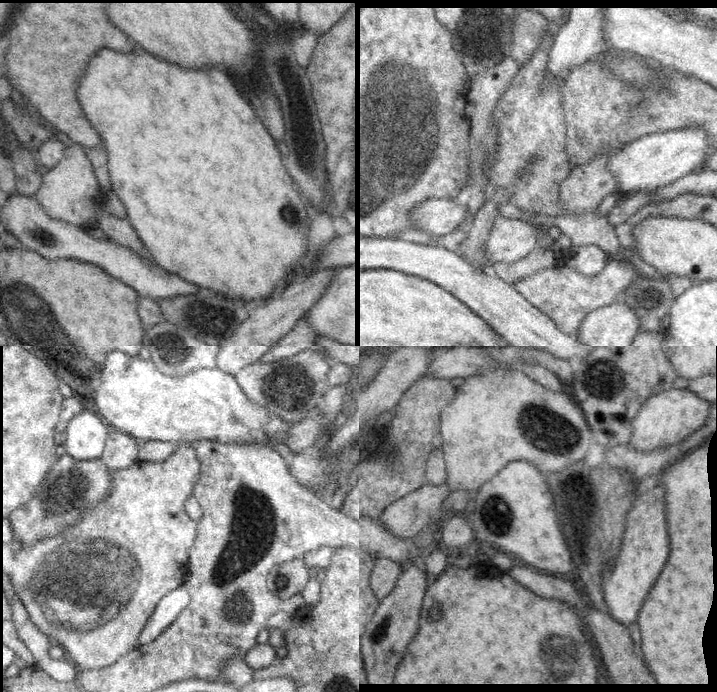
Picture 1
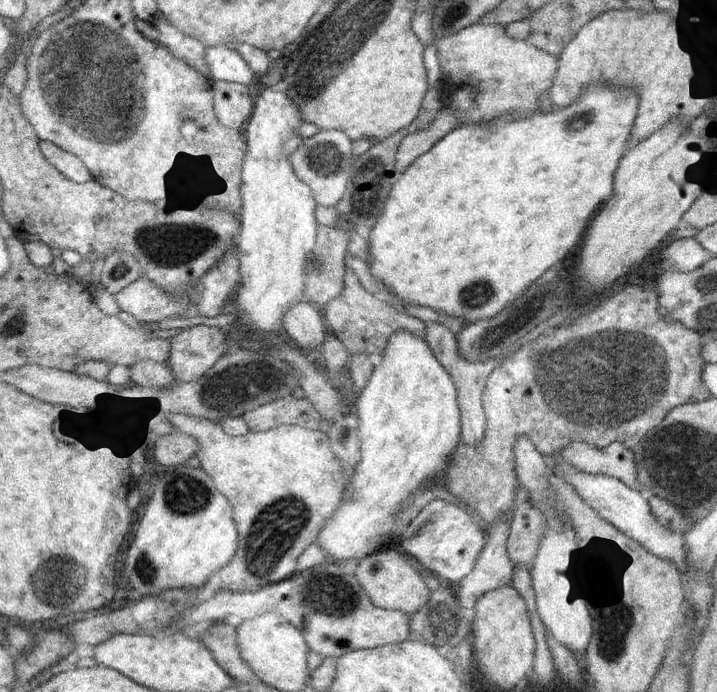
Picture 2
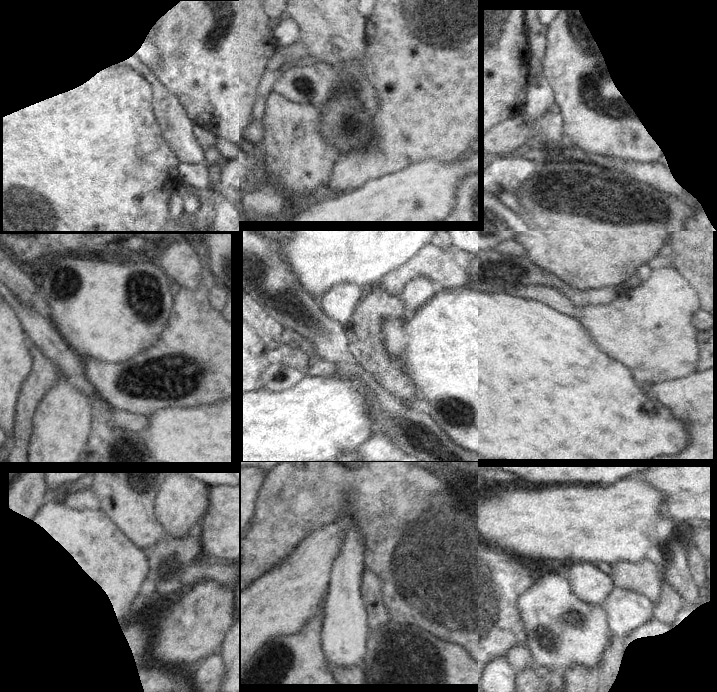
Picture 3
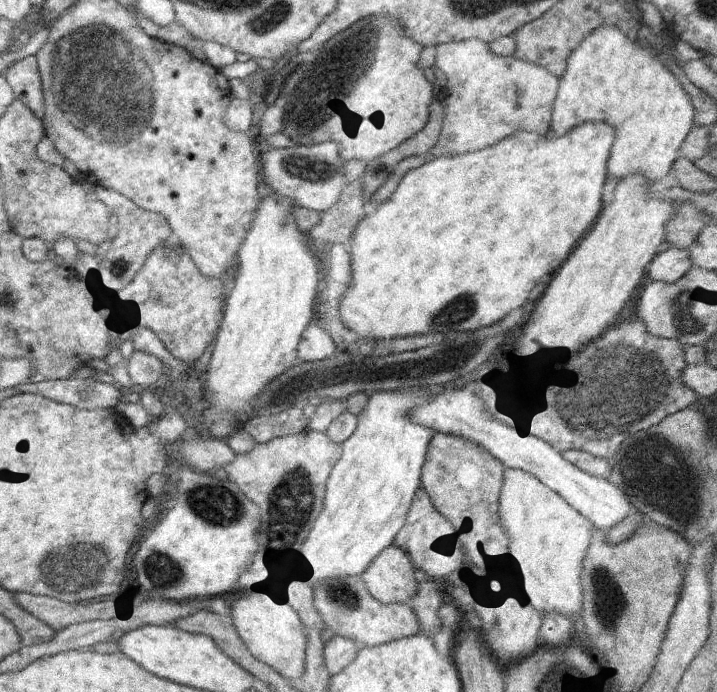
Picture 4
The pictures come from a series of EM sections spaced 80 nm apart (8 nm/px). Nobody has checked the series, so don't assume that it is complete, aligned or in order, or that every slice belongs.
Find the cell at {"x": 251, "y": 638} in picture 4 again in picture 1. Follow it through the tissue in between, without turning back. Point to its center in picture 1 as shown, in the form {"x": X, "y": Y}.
{"x": 666, "y": 418}

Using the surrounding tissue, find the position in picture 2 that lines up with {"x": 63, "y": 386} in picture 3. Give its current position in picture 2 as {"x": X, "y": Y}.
{"x": 232, "y": 622}

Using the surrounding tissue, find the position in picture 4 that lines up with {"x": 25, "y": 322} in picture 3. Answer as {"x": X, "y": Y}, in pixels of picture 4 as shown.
{"x": 168, "y": 616}

